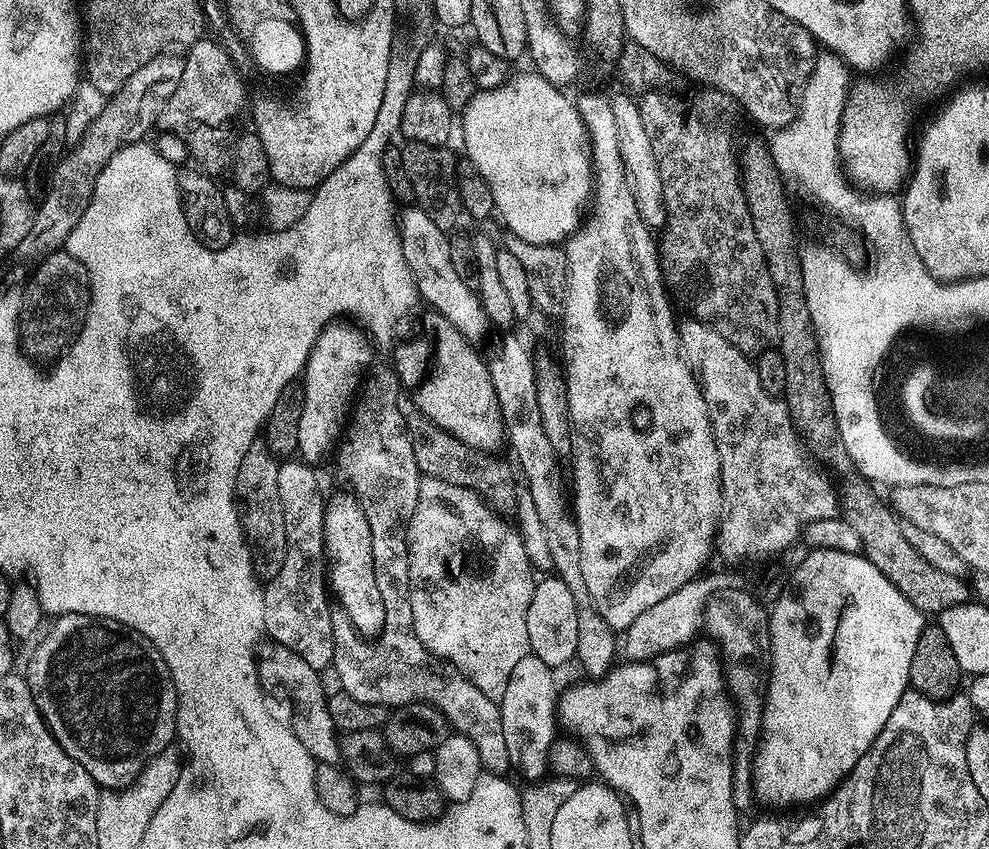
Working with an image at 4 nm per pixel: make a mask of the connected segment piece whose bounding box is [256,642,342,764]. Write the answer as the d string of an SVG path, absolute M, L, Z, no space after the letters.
M275 642L261 643L258 648L256 670L260 673L260 686L265 693L277 692L280 696L288 696L292 703L292 720L290 727L293 734L306 746L312 759L322 764L340 764L340 741L334 722L330 718L328 696L324 692L324 684L320 681L321 673L294 654L286 646Z

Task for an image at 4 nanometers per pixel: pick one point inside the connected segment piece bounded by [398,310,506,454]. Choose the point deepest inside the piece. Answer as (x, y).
(450, 382)

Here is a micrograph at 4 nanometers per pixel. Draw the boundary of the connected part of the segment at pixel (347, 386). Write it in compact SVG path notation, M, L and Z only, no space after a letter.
M333 322L322 330L302 373L304 401L297 451L305 463L313 466L327 457L329 459L337 449L350 419L350 409L361 387L362 377L374 360L374 344L369 333L363 327L339 323L342 322Z

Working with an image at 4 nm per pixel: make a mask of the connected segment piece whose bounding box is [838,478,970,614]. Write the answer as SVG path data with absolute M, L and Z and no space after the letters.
M856 478L853 484L845 486L844 492L842 488L838 496L839 511L842 518L850 522L850 526L854 526L864 557L878 566L878 570L882 570L882 574L886 574L886 578L890 578L890 582L894 582L901 594L922 613L947 614L959 609L960 605L969 603L970 596L965 581L959 576L945 574L935 566L930 566L930 562L926 562L926 558L922 558L922 554L918 554L918 550L914 550L914 546L906 542L904 524L900 517L885 501L884 505L876 497L875 490L877 491L871 483Z

